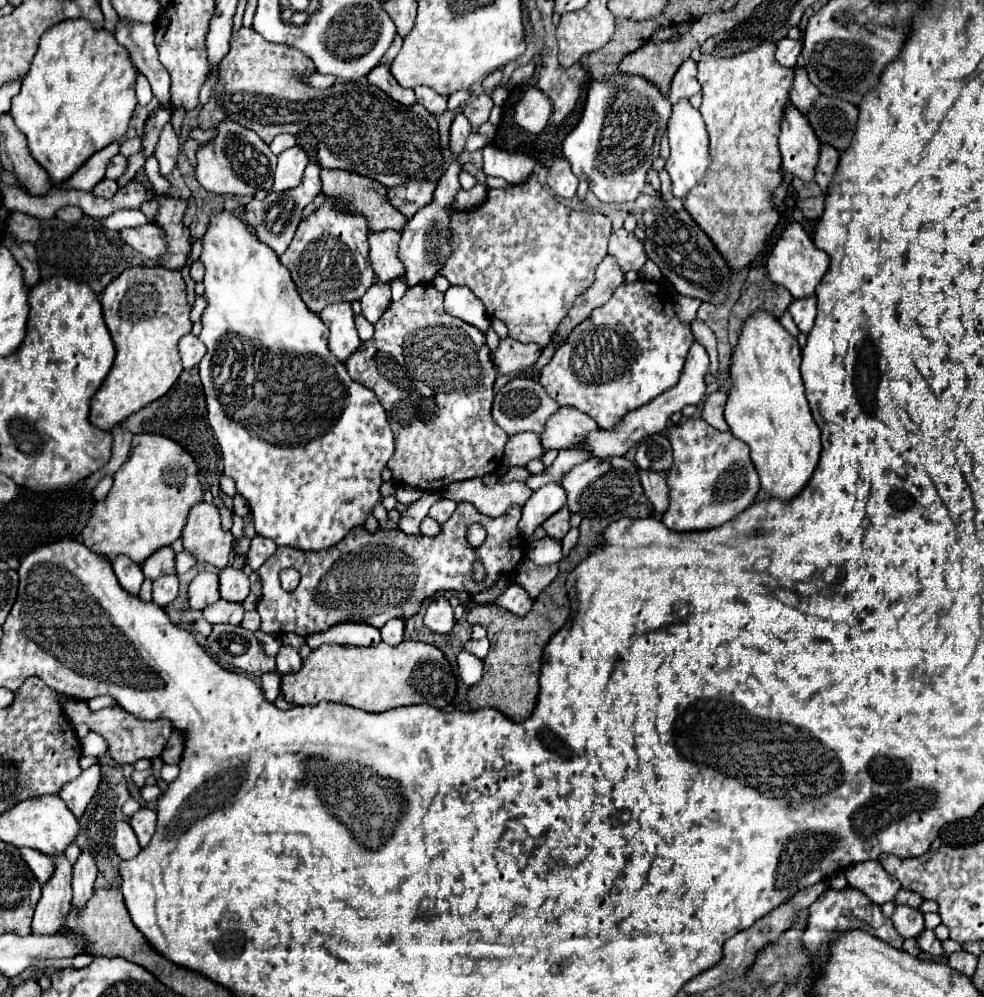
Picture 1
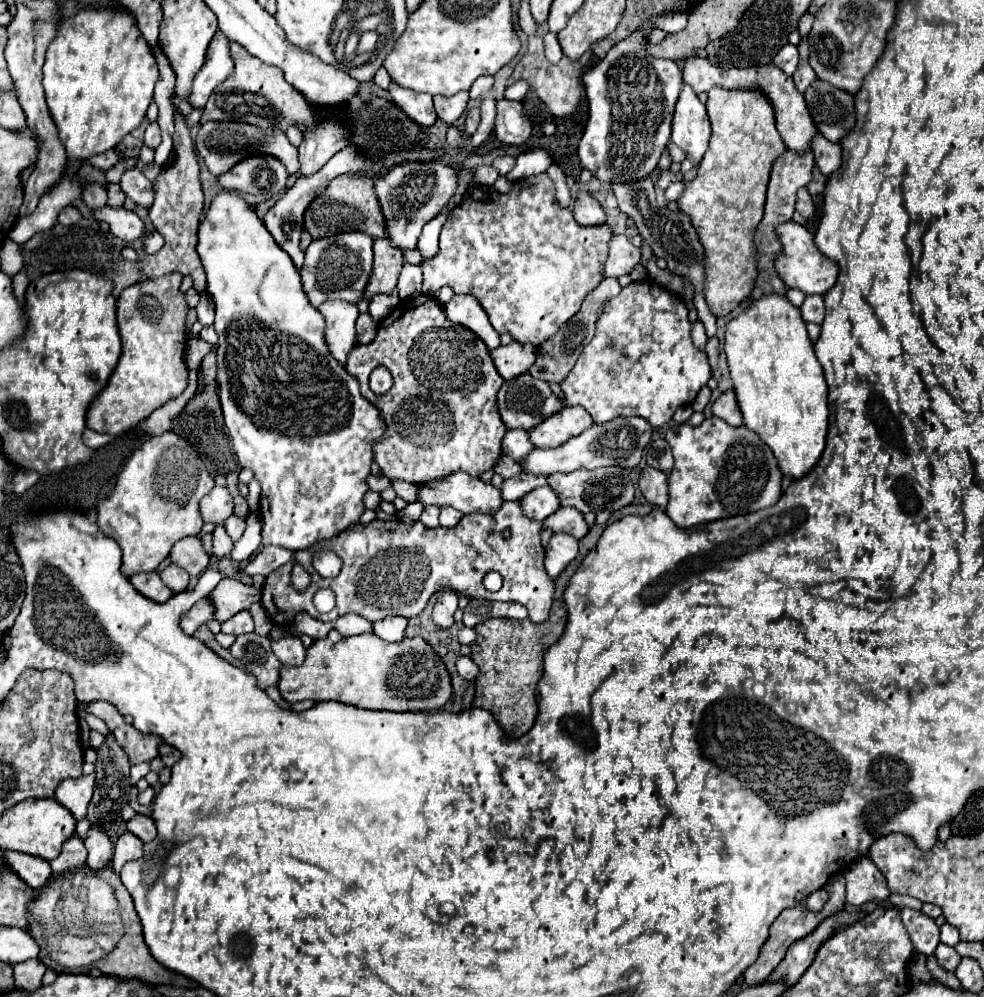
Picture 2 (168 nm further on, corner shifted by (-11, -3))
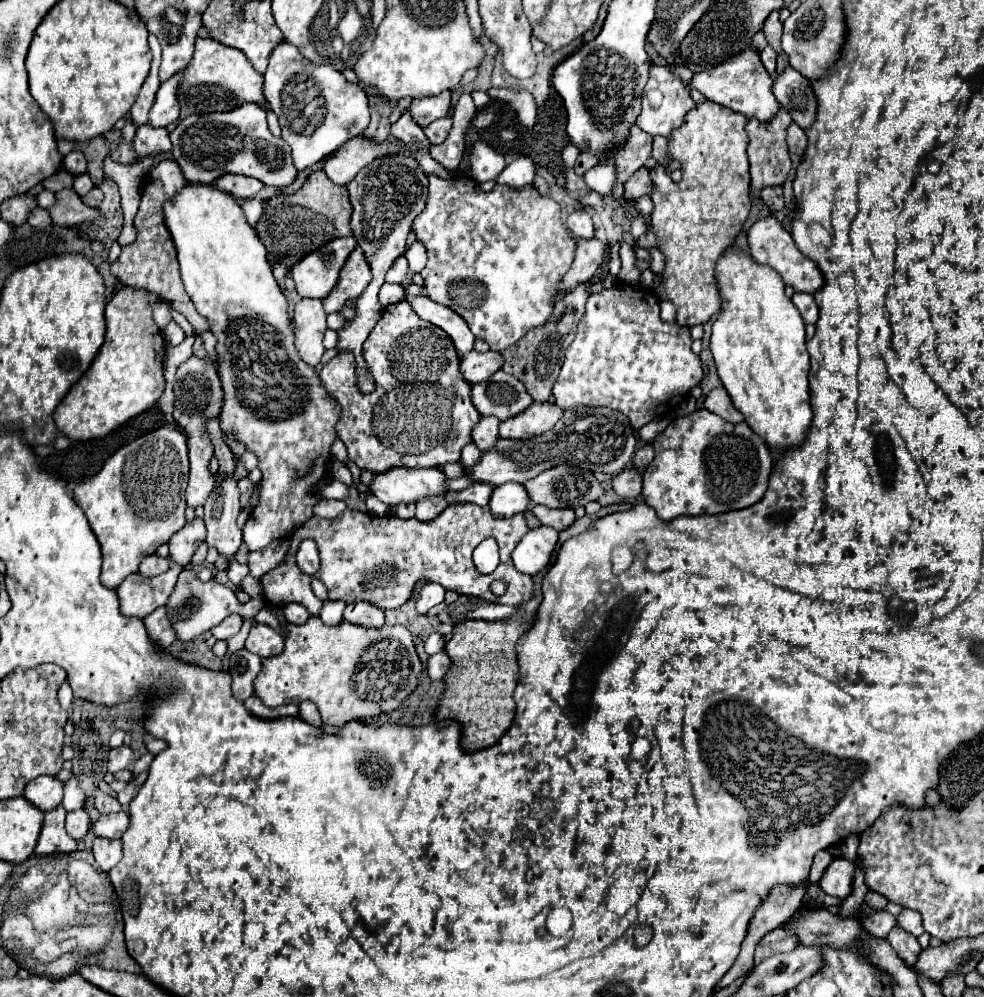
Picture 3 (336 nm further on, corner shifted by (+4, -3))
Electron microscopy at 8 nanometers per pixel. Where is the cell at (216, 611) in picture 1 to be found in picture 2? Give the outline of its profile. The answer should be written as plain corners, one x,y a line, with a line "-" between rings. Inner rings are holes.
242,610
240,614
232,616
230,620
226,620
222,624
222,632
224,634
234,634
234,636
240,636
240,634
248,634
254,630
254,622
252,622
252,616
248,610

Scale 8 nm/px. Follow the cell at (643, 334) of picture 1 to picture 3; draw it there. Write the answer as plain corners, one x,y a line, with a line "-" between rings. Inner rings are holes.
615,284
609,290
591,294
585,316
577,326
577,336
565,352
561,374
553,386
555,404
563,410
575,410
577,406
605,406
623,412
631,420
633,428
639,430
653,418
671,412
687,392
703,380
701,360
691,350
691,342
687,326
667,324
661,320
659,298
651,288

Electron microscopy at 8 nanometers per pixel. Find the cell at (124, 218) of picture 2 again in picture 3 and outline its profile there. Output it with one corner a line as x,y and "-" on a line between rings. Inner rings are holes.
61,190
57,194
57,204
51,206
49,212
57,226
79,226
101,218
101,212
83,204
83,200
73,190

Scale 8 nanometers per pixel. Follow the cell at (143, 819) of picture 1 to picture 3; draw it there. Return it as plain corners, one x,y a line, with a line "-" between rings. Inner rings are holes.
127,812
99,816
99,820
91,826
95,836
105,836
105,838
121,838
127,832
127,828
129,828
129,814

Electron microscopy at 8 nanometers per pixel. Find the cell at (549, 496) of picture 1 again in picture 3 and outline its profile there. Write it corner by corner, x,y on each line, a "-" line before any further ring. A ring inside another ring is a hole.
501,484
493,492
493,500
489,500
489,508
495,518
509,518
519,512
525,512
529,508
531,500
521,484

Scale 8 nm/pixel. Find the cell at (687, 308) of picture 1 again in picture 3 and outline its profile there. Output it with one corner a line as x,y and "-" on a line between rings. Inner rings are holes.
699,102
685,118
685,124
681,128
677,128
677,132
673,132
673,140
669,140
669,152
675,160
681,162
681,170
683,170
683,178
681,182
673,182
667,174
665,174
665,168
663,164
659,164
657,168
651,170
651,178
653,178
653,194
651,194
651,200
655,204
655,210
651,214
651,228
657,232
657,240
659,240
659,250
665,254
667,258
667,266
665,266
665,272
661,274
663,276
663,284
655,290
655,294
661,298
661,300
671,300
675,306
677,306
677,324
681,326
695,326
695,324
705,324
715,312
719,312
721,308
721,292
719,292
719,286
717,286
717,278
715,278
715,266
717,266
717,260
721,258
721,254
733,244
735,236
741,232
743,228
743,222
747,220
749,216
749,210
751,210
751,200
749,200
749,160
747,160
747,146
749,146
749,136
747,136
747,116
743,114
737,114
725,106
719,106
715,102

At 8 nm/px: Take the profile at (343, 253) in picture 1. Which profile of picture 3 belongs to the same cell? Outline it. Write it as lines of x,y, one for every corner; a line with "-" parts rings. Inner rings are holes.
353,236
335,238
315,252
303,256
293,268
295,290
301,298
325,298
337,286
339,272
345,266
349,254
357,246

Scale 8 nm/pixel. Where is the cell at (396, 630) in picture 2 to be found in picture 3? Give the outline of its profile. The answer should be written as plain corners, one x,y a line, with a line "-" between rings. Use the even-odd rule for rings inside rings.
349,604
345,608
345,620
351,624
359,624
363,628
383,628
385,614
371,604

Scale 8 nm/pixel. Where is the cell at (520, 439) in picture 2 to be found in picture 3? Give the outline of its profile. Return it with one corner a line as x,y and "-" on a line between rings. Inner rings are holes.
493,416
481,418
481,424
473,430
473,440
479,450
491,450
499,440
499,420

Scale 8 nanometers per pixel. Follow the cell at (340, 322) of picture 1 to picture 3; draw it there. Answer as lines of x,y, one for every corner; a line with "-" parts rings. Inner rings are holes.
301,300
293,310
293,324
295,324
295,344
299,356
311,364
321,364
321,356
325,352
323,334
327,330
325,322
327,314
323,310
321,300

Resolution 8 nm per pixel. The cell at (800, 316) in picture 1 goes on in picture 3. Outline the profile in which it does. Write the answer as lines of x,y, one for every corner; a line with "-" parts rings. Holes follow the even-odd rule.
795,292
791,300
797,306
797,310
799,310
799,314
801,314
801,318
803,318
805,324
815,324
817,322
819,308
817,308
817,304
815,304
815,300
813,300
811,294
797,294

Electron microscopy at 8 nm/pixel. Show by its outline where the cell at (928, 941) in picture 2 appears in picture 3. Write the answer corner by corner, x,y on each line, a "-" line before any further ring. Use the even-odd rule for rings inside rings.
893,926
893,930
887,936
887,942
893,946
897,956
901,956
901,960
905,964
913,966
917,962
917,958
921,954
921,946
913,934
905,932
901,926

